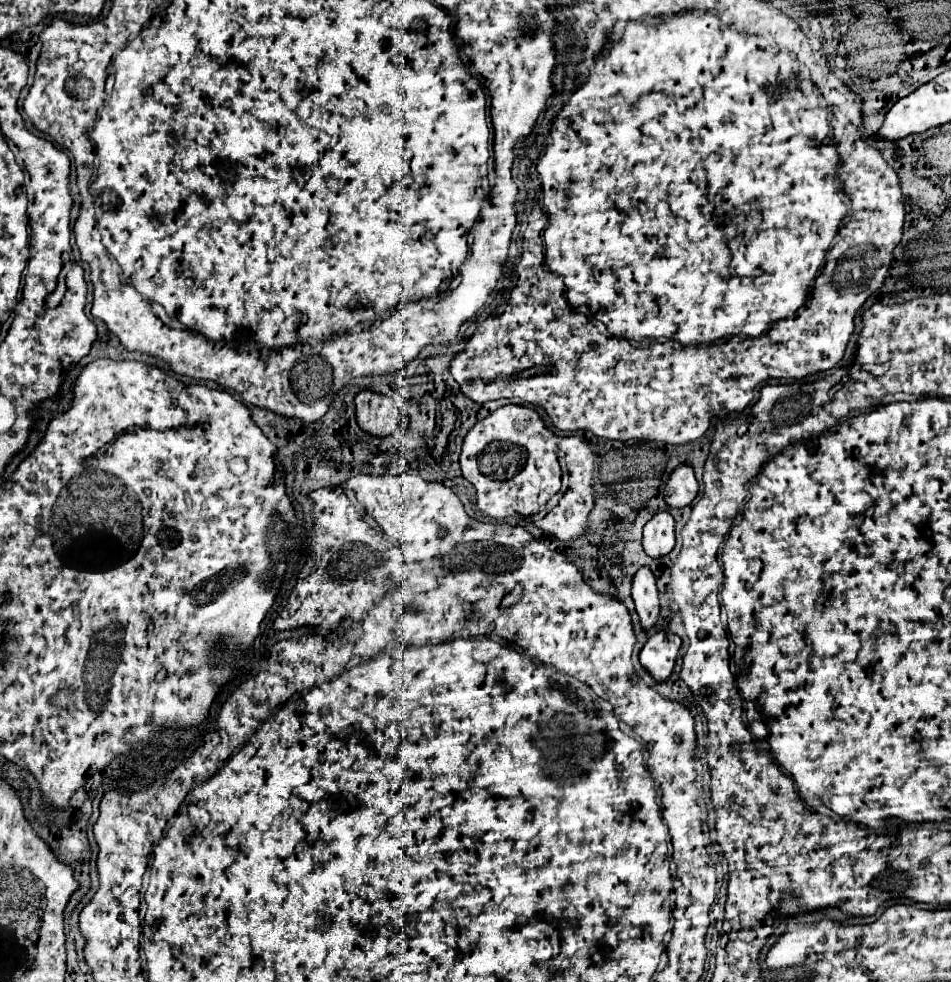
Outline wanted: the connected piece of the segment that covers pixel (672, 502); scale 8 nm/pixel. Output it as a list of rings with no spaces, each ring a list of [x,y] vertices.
[[[679,465],[667,481],[665,501],[669,507],[687,507],[697,495],[697,479],[693,475],[693,467]]]

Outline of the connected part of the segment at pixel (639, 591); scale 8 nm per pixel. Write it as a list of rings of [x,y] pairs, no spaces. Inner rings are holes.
[[[649,567],[639,569],[633,577],[633,601],[643,631],[653,629],[659,619],[659,593],[655,587],[655,577]]]

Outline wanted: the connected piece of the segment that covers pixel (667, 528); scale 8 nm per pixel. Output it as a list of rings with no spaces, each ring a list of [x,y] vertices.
[[[667,511],[653,515],[643,529],[643,549],[649,557],[657,559],[675,547],[675,521]]]

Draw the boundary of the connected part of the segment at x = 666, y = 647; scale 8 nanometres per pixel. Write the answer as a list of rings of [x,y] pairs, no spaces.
[[[659,631],[651,633],[645,647],[641,649],[641,665],[657,683],[663,683],[671,677],[675,659],[681,647],[681,639],[673,633]]]

